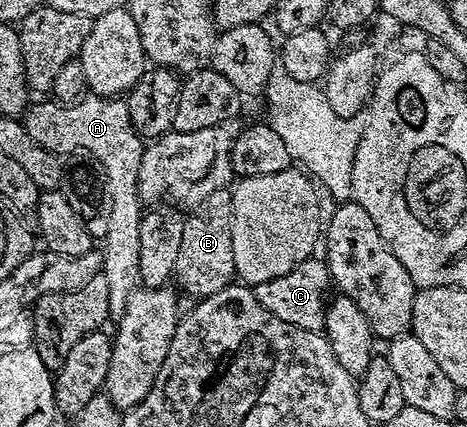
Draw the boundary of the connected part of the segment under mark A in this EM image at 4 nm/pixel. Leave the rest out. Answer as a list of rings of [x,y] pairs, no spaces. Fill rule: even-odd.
[[[86,95],[72,103],[58,103],[53,99],[41,99],[38,101],[41,101],[38,103],[38,105],[33,103],[28,106],[27,112],[23,117],[23,124],[25,130],[27,131],[27,135],[31,135],[31,139],[35,139],[35,143],[39,143],[45,149],[53,150],[53,152],[58,155],[66,155],[65,153],[90,153],[90,155],[93,156],[90,158],[92,158],[96,164],[101,165],[103,167],[103,171],[107,171],[107,179],[111,179],[111,224],[107,226],[107,235],[103,239],[105,249],[103,248],[101,272],[105,274],[105,278],[107,279],[109,316],[113,319],[119,319],[127,311],[127,303],[131,299],[131,295],[141,285],[141,276],[139,275],[139,231],[143,216],[143,202],[141,200],[141,196],[139,195],[139,167],[141,166],[141,160],[143,159],[143,155],[146,151],[146,146],[143,144],[143,137],[138,133],[136,127],[132,125],[131,115],[129,114],[129,109],[126,102],[116,97],[94,97],[92,95]]]

